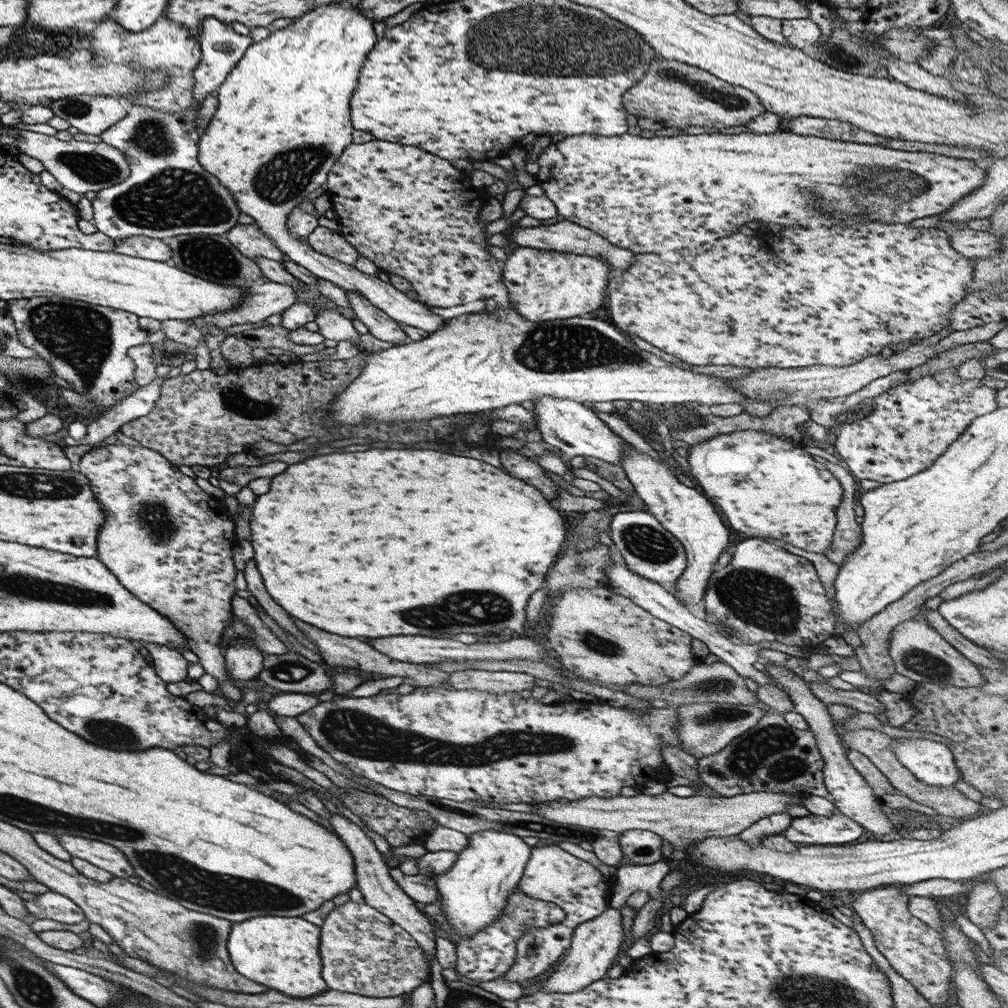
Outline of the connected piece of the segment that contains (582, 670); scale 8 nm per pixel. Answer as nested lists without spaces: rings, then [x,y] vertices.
[[[603,585],[563,590],[563,594],[555,601],[550,611],[545,637],[548,646],[561,658],[565,670],[612,691],[621,691],[625,688],[630,692],[636,685],[660,686],[677,681],[687,675],[691,667],[701,662],[691,653],[690,634],[651,616],[650,612],[633,604],[633,601]]]

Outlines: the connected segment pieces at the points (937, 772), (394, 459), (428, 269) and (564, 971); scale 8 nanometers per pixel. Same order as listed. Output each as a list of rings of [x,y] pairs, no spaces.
[[[889,738],[891,749],[917,780],[933,788],[949,788],[957,782],[953,754],[945,744],[922,738]]]
[[[365,450],[365,452],[343,452],[313,456],[299,464],[287,466],[281,474],[271,478],[271,488],[267,494],[256,496],[250,508],[249,542],[253,550],[253,560],[261,574],[263,586],[271,600],[279,604],[289,616],[313,624],[325,632],[339,636],[397,636],[397,634],[417,634],[417,636],[453,636],[459,632],[465,634],[491,634],[502,632],[520,634],[525,618],[525,605],[529,594],[543,585],[543,572],[549,570],[555,556],[561,550],[566,536],[564,514],[553,508],[537,488],[521,484],[515,478],[507,476],[499,468],[493,468],[481,460],[443,454],[435,450]]]
[[[372,138],[365,143],[355,144],[351,142],[345,146],[326,175],[325,183],[327,183],[327,188],[325,189],[325,194],[329,196],[331,210],[336,214],[335,218],[339,223],[338,233],[345,239],[347,244],[353,246],[358,256],[367,258],[369,262],[385,273],[405,278],[411,284],[412,290],[416,292],[417,298],[419,298],[421,303],[433,306],[433,308],[451,308],[451,306],[469,304],[469,302],[473,301],[482,303],[486,298],[500,296],[497,282],[501,280],[502,269],[499,268],[495,258],[487,251],[489,244],[485,241],[487,240],[485,224],[479,222],[479,212],[485,206],[485,201],[488,198],[487,193],[484,192],[486,187],[471,185],[468,175],[455,169],[452,162],[441,159],[441,157],[437,157],[433,153],[423,151],[421,148]]]
[[[607,907],[599,916],[578,924],[570,940],[569,948],[565,949],[555,970],[541,982],[539,992],[571,994],[571,992],[583,990],[591,982],[606,976],[607,970],[613,964],[615,954],[621,950],[621,943],[623,943],[619,910]]]

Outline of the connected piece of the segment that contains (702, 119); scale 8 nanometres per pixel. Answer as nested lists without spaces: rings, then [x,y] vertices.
[[[655,54],[647,71],[621,95],[623,108],[638,118],[652,118],[665,127],[707,126],[713,130],[741,126],[760,115],[763,105],[751,91],[733,86],[700,68]]]

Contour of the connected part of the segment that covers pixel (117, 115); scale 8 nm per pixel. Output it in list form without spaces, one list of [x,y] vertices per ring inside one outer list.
[[[75,95],[48,106],[55,117],[69,122],[71,131],[83,134],[99,135],[126,115],[117,99],[109,96]]]

